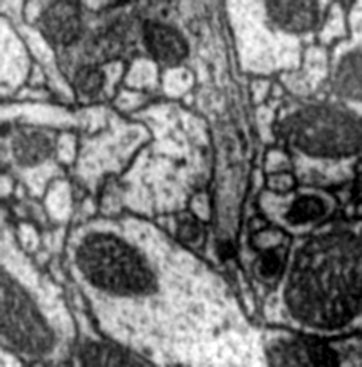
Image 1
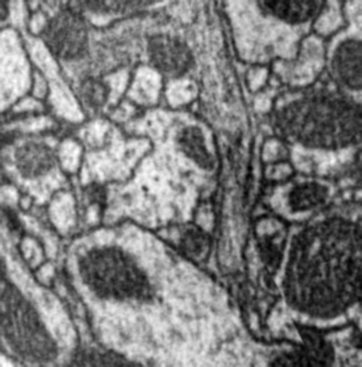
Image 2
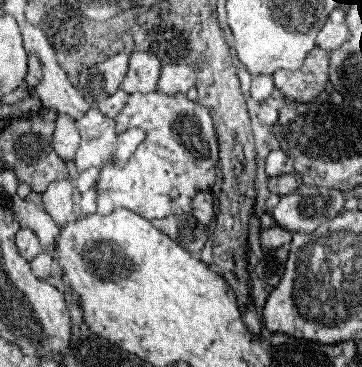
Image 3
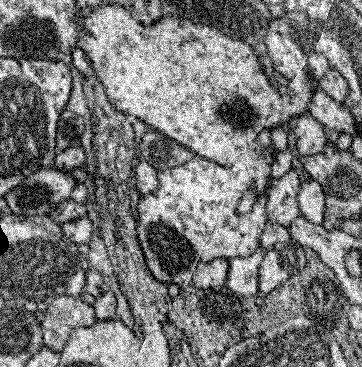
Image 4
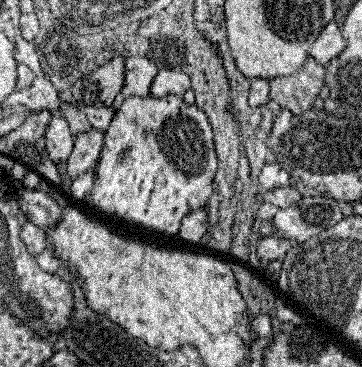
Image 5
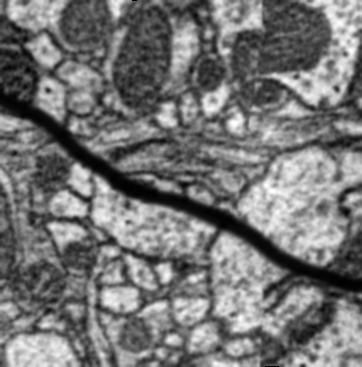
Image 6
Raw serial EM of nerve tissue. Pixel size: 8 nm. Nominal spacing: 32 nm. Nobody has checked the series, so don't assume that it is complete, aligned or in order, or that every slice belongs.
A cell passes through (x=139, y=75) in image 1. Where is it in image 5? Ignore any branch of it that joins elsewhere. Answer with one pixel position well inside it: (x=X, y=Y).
(x=139, y=75)

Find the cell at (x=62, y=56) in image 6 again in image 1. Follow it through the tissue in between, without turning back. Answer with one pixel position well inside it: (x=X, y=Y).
(x=335, y=28)

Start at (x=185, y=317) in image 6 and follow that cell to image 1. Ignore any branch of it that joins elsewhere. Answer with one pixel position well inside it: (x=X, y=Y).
(x=58, y=203)

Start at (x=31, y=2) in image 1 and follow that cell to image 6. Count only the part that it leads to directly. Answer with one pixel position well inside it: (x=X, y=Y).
(x=7, y=311)

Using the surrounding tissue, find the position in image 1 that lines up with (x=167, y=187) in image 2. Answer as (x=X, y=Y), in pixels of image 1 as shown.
(x=163, y=176)

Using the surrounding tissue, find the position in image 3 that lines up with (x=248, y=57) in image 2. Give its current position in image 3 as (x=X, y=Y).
(x=252, y=68)

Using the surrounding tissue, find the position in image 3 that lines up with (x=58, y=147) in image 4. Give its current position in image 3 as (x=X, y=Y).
(x=287, y=250)

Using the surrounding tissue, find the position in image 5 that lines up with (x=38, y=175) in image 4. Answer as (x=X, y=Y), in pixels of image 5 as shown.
(x=304, y=235)

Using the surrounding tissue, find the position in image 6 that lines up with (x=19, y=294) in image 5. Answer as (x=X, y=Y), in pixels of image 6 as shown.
(x=293, y=331)

